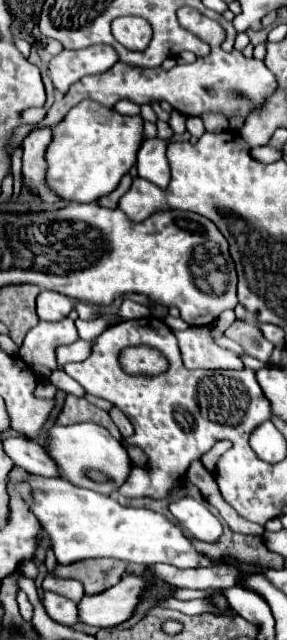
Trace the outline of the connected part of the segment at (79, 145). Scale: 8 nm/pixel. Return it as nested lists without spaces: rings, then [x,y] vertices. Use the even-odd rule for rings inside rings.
[[[82,101],[56,125],[52,127],[52,143],[46,149],[46,185],[64,201],[78,201],[78,203],[94,203],[100,197],[112,193],[120,183],[122,175],[132,169],[136,163],[136,153],[140,149],[144,137],[142,117],[124,117],[114,109],[108,109],[94,101]]]

